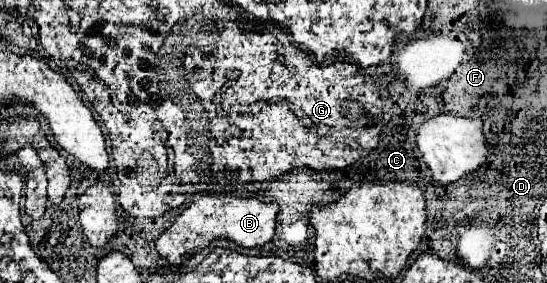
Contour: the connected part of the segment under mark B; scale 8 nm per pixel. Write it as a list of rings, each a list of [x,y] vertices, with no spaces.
[[[201,194],[197,202],[187,206],[177,220],[171,224],[167,232],[163,232],[157,240],[157,252],[169,260],[173,266],[181,266],[185,258],[201,252],[213,240],[225,238],[237,246],[255,248],[273,240],[279,206],[277,203],[257,202],[257,200],[241,200],[231,194]]]

